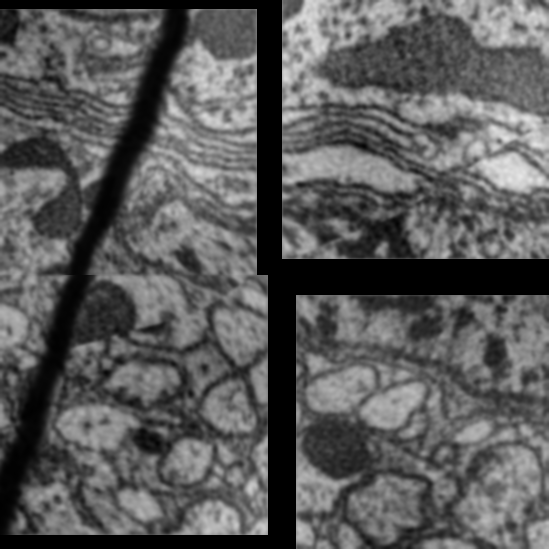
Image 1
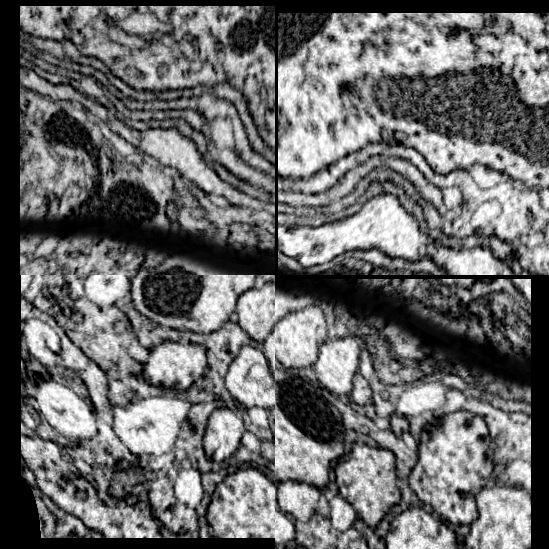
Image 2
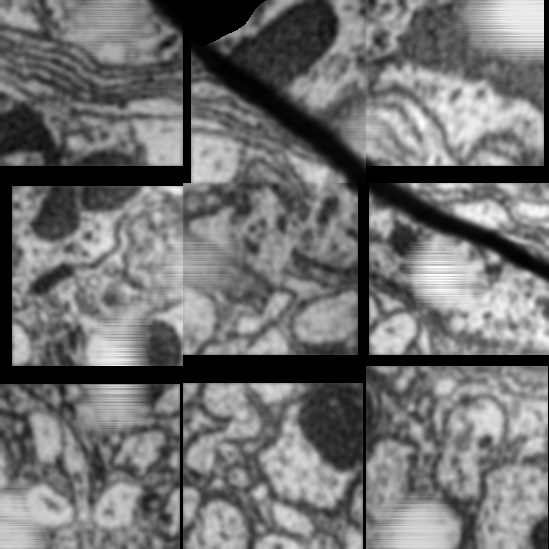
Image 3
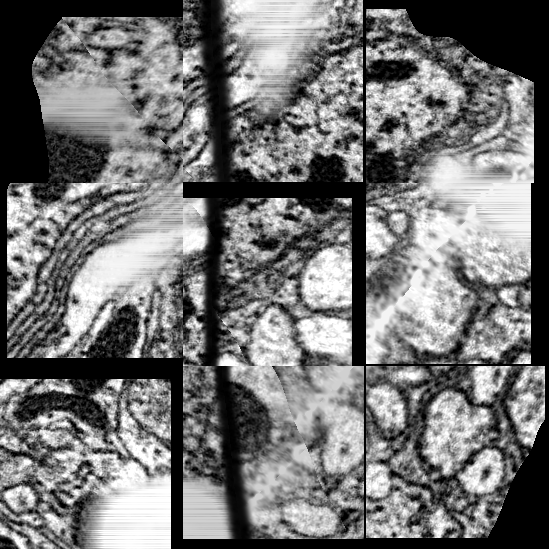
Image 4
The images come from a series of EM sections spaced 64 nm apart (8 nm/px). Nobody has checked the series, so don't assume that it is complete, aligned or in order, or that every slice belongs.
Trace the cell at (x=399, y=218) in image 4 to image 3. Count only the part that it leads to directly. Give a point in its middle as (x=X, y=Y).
(x=404, y=383)

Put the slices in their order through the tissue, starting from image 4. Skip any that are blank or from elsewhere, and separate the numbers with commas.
4, 2, 1, 3

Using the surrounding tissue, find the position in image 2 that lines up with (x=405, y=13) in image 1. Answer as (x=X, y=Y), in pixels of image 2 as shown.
(x=455, y=60)

